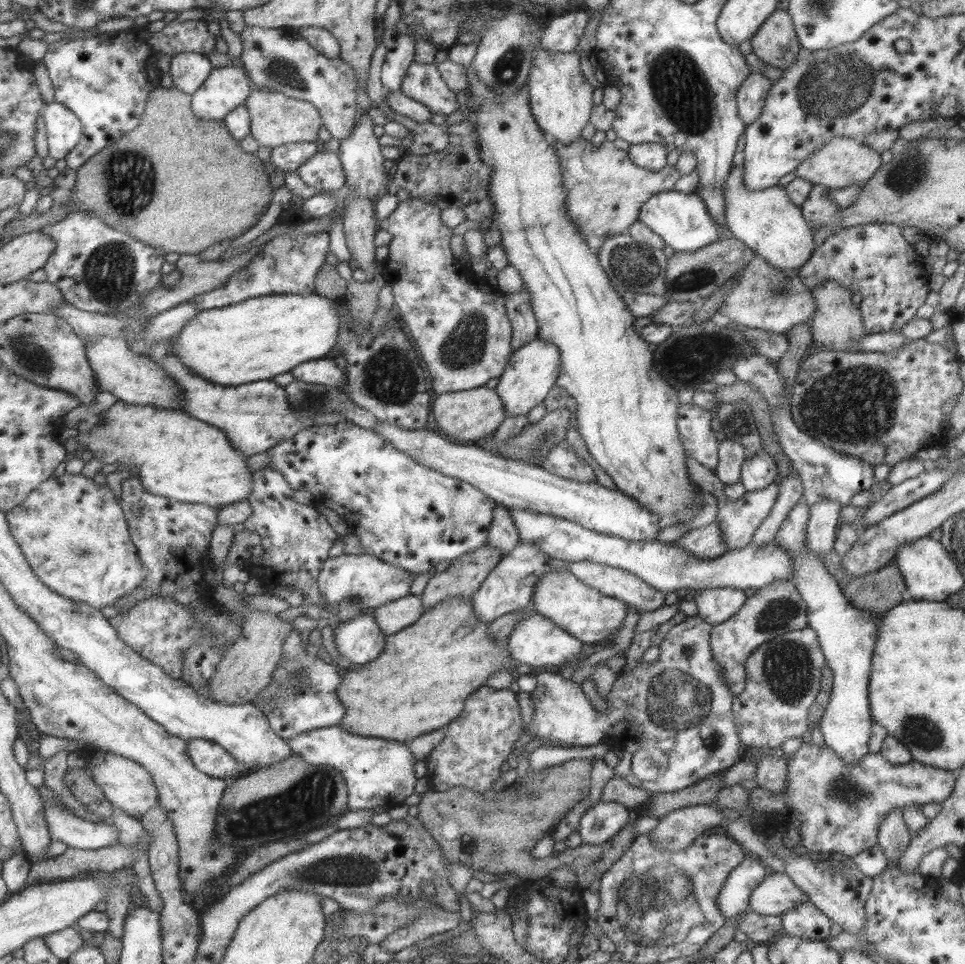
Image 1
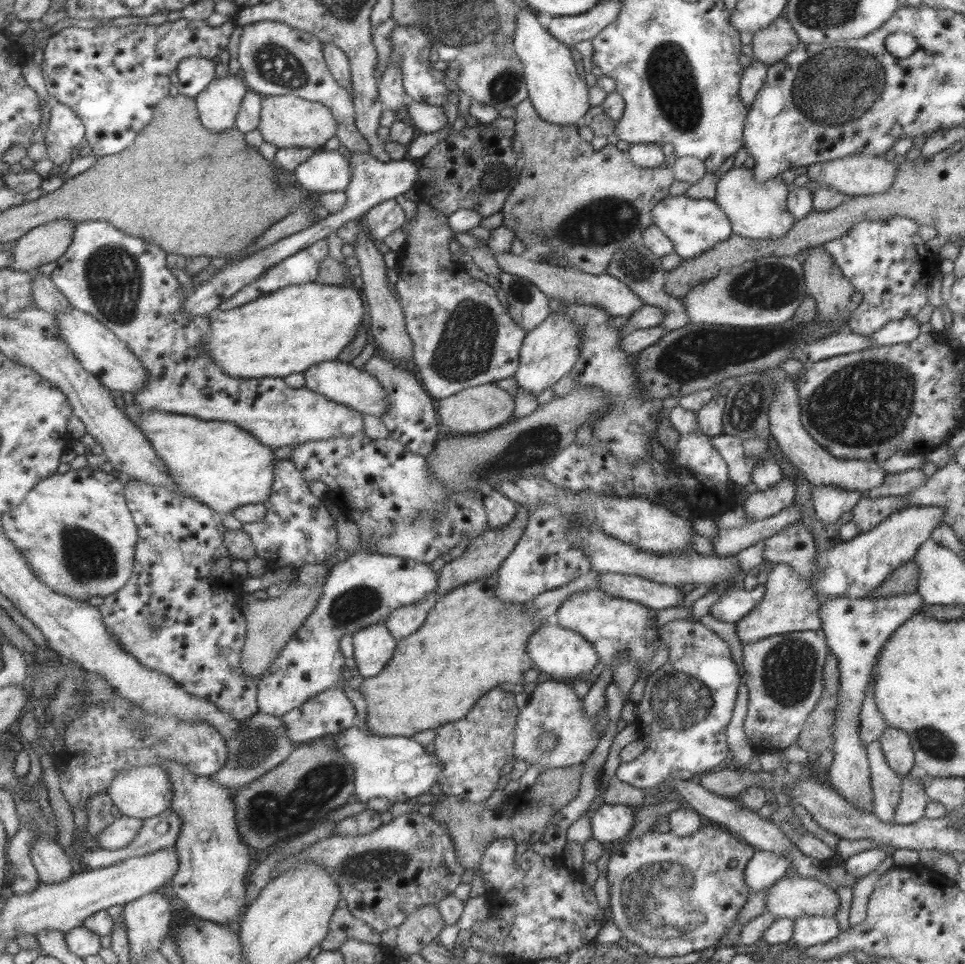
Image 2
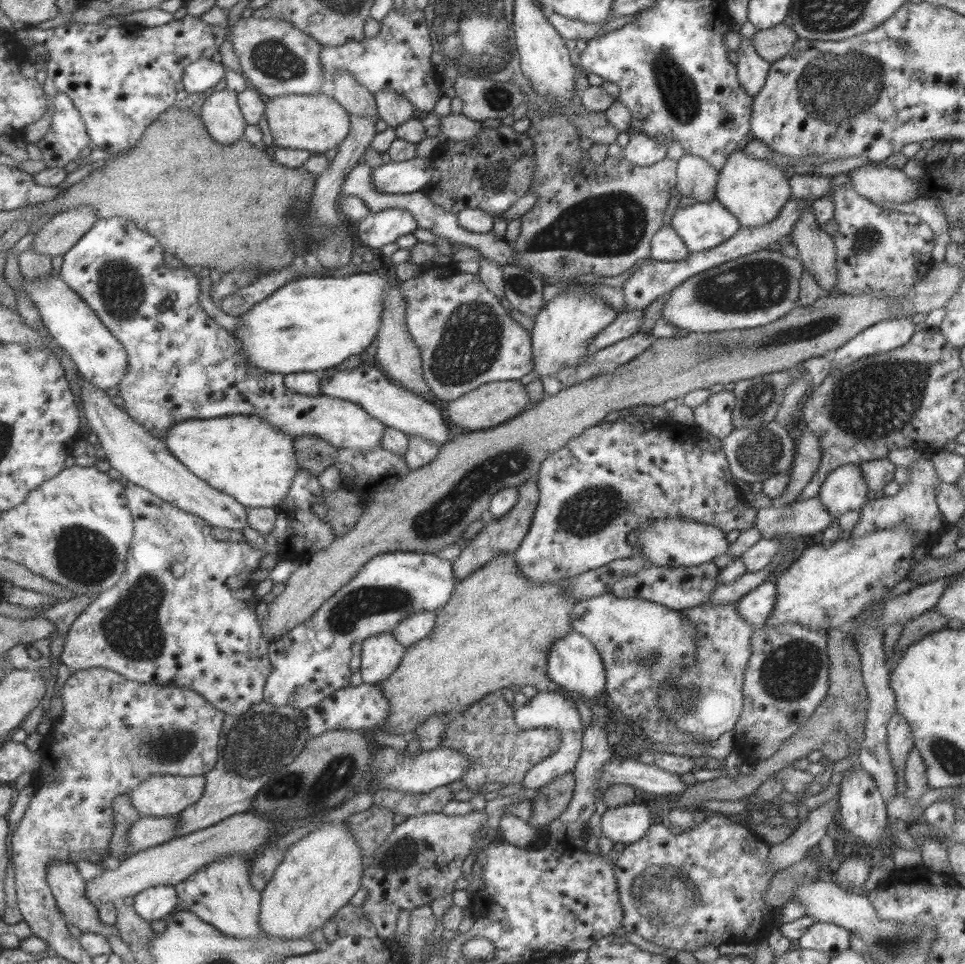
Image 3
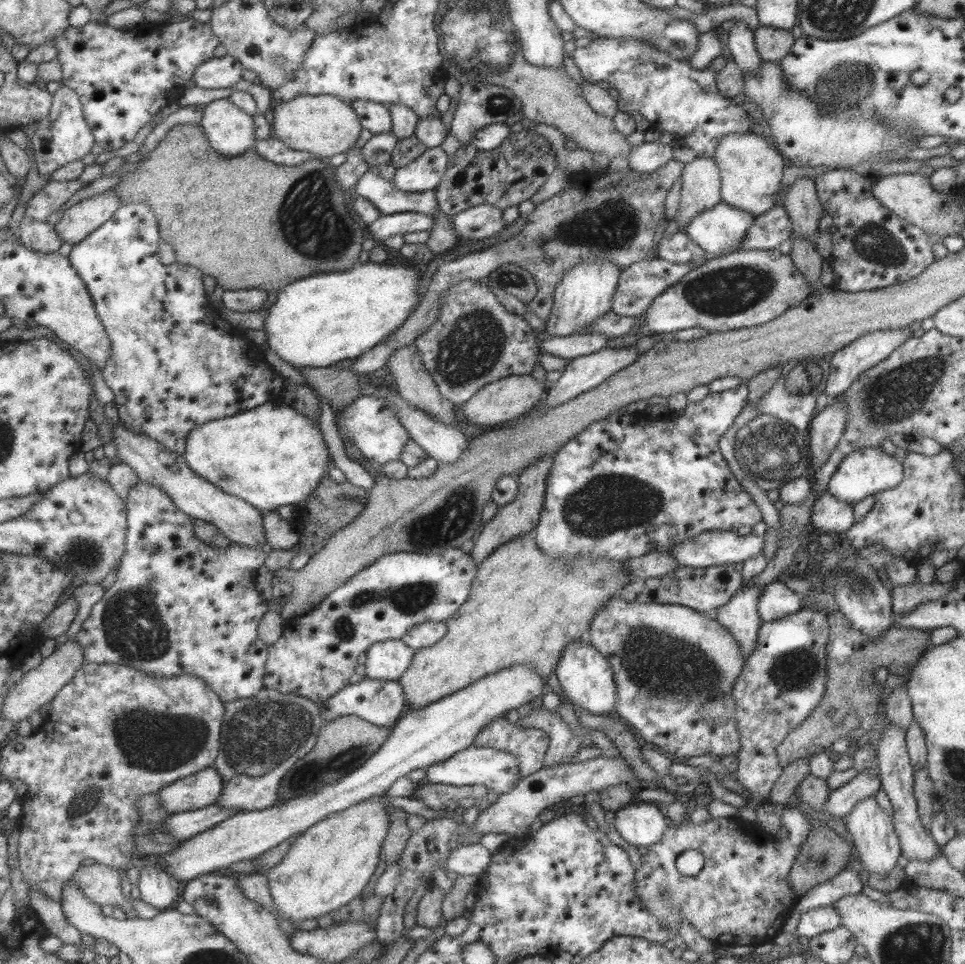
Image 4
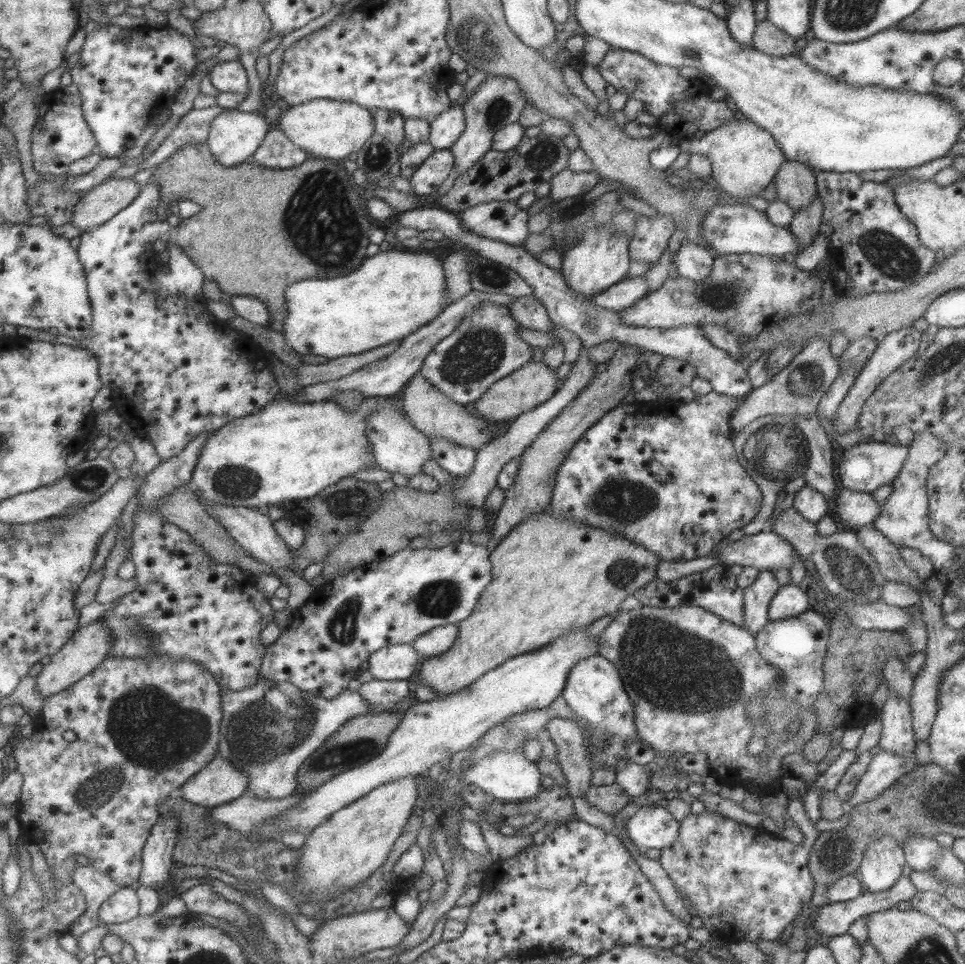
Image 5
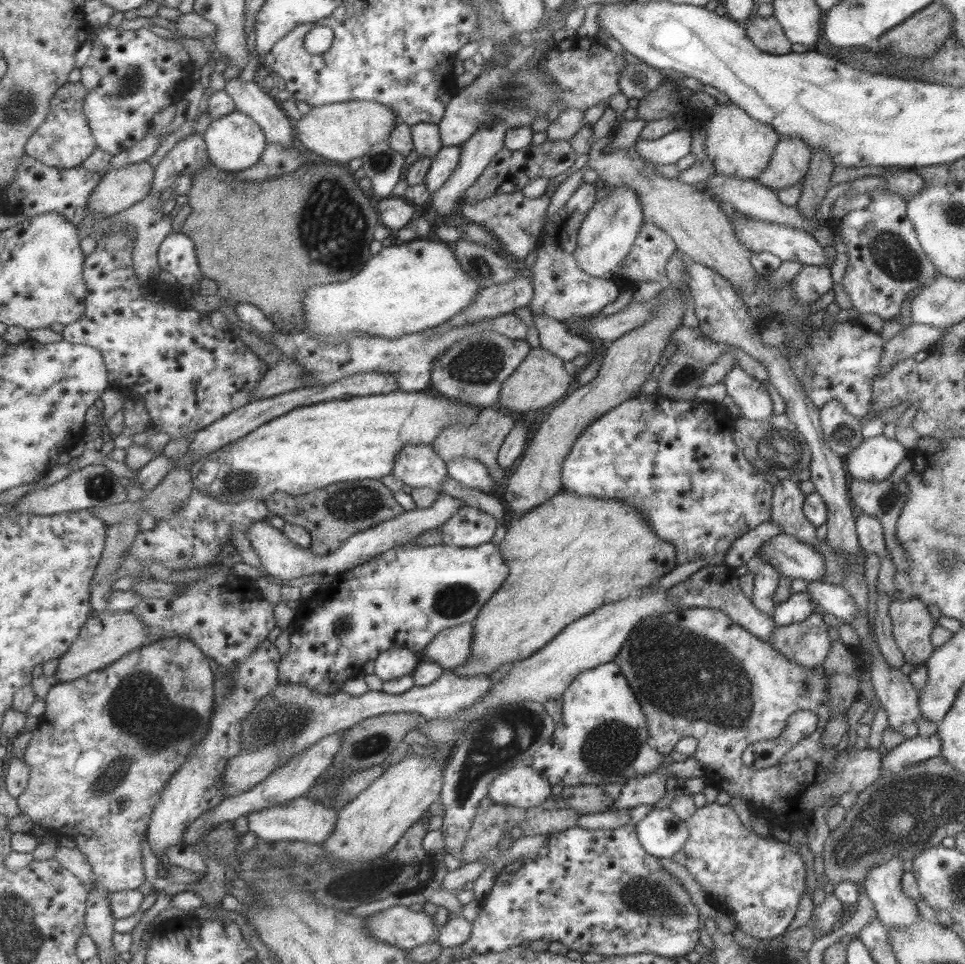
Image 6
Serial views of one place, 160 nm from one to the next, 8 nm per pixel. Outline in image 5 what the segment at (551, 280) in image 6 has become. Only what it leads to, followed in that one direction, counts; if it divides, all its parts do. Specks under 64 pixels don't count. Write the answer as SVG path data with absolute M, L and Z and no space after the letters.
M644 275L623 277L619 282L608 286L603 292L592 296L591 302L597 306L621 312L648 293Z

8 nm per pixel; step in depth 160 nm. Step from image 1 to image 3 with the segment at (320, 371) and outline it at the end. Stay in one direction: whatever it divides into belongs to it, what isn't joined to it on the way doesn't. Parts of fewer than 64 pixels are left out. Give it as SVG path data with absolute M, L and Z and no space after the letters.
M373 362L369 366L360 364L357 368L349 371L327 369L320 372L321 394L353 402L355 405L361 406L369 417L379 420L385 427L400 430L406 436L425 438L427 442L435 444L438 449L452 439L439 408L435 408L432 402L424 400L419 395L413 394L389 380Z

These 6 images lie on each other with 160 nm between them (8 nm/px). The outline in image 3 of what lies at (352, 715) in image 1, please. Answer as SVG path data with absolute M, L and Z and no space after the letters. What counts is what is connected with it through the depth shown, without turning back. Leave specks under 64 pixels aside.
M524 482L518 488L518 499L516 506L513 506L509 513L497 520L491 520L486 526L481 529L468 543L462 545L458 557L451 563L452 577L457 580L457 585L454 586L452 595L447 599L447 602L442 607L437 608L434 612L434 625L426 637L420 641L414 642L411 646L405 647L405 654L401 658L401 662L396 666L391 674L384 681L376 683L377 688L380 690L381 696L386 698L388 702L388 715L382 722L381 730L389 734L402 734L408 736L413 732L417 726L426 721L432 714L452 715L464 710L466 706L477 702L481 697L484 697L489 692L499 693L502 688L513 686L533 686L537 691L557 691L560 693L569 694L569 692L562 689L559 685L555 684L546 673L547 652L549 648L553 648L553 642L564 637L567 633L571 632L572 628L569 624L570 610L577 602L570 598L570 594L566 592L566 586L570 578L562 578L557 582L546 582L541 586L530 584L526 578L521 576L517 565L514 563L514 556L512 553L517 550L519 543L522 541L524 534L529 529L535 508L538 504L538 486L535 482Z

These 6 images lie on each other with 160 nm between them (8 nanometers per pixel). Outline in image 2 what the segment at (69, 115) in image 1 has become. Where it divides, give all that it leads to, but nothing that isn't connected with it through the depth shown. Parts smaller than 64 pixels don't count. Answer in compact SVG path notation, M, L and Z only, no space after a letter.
M57 103L48 112L45 137L46 158L60 165L71 161L71 151L78 150L77 144L84 137L84 123L72 108Z

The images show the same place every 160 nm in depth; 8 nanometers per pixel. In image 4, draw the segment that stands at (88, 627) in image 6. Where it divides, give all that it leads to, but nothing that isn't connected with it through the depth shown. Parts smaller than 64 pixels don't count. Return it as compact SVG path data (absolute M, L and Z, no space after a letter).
M65 641L55 647L53 653L47 658L42 658L40 665L23 674L19 682L11 684L4 693L4 707L2 718L8 718L16 724L21 720L27 720L33 712L37 712L41 706L47 705L57 692L67 684L83 665L85 650L80 643Z

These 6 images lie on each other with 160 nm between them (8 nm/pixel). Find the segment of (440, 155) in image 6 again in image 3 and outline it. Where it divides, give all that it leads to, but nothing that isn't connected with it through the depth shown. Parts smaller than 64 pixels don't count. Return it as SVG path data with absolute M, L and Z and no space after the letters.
M430 156L389 161L372 170L370 183L381 194L409 194L425 190L433 172Z

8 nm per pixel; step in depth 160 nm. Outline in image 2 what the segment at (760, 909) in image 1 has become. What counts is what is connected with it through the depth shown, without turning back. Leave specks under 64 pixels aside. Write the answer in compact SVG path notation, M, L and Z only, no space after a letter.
M790 873L779 878L765 894L765 911L777 919L793 921L799 916L833 918L839 905L837 894L821 884L821 881Z

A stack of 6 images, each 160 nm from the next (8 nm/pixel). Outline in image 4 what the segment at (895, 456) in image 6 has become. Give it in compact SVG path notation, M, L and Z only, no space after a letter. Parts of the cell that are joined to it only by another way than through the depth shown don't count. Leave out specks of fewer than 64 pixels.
M863 448L847 454L828 480L826 491L841 502L857 502L865 496L897 486L902 479L902 464L882 449Z

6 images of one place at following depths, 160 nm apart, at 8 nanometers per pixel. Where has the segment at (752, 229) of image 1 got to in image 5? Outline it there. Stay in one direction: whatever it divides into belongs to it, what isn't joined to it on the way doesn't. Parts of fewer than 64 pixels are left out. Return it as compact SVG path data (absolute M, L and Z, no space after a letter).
M733 119L701 138L684 142L684 146L687 152L701 153L709 159L711 179L728 197L735 198L757 197L759 192L773 181L785 159L773 137L748 119Z

